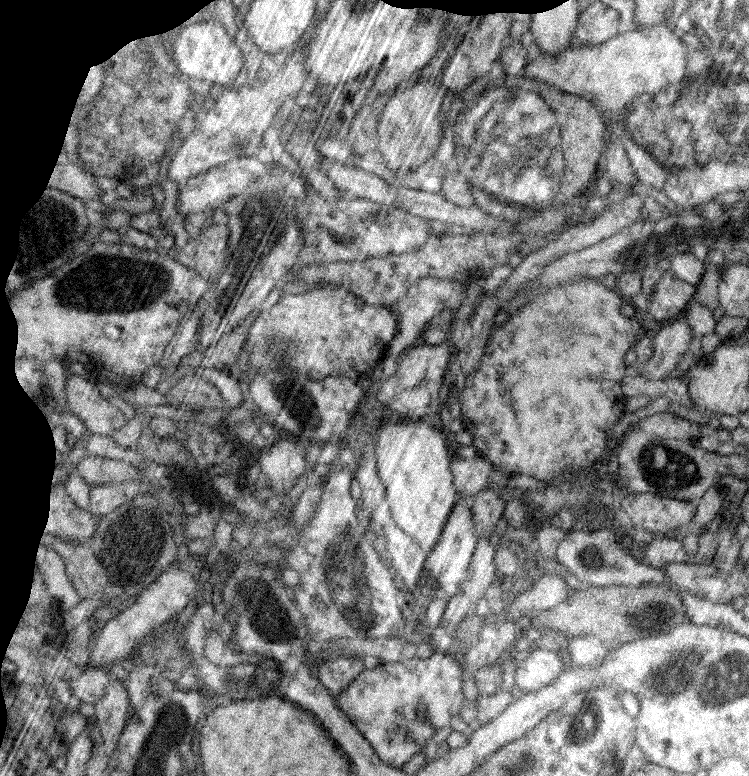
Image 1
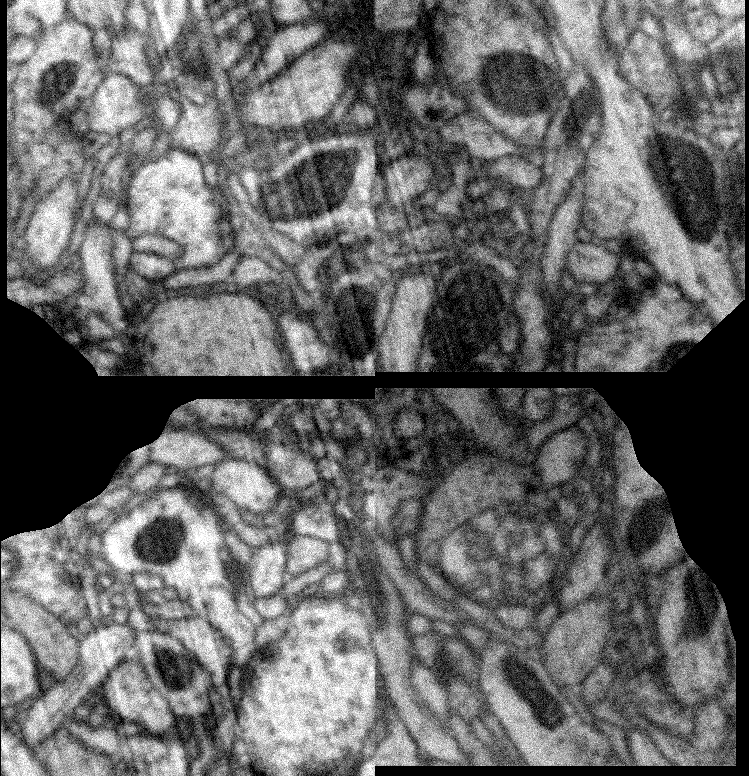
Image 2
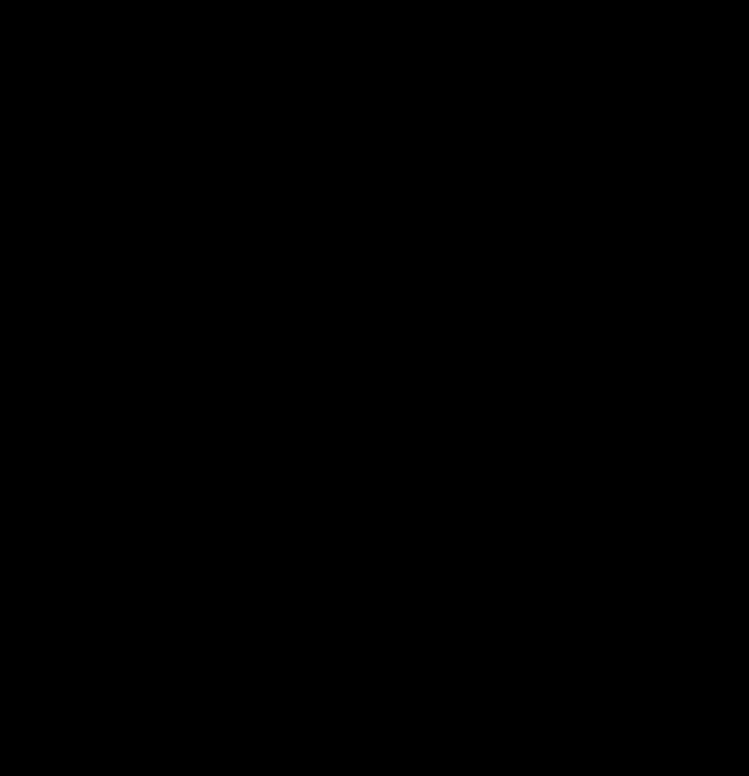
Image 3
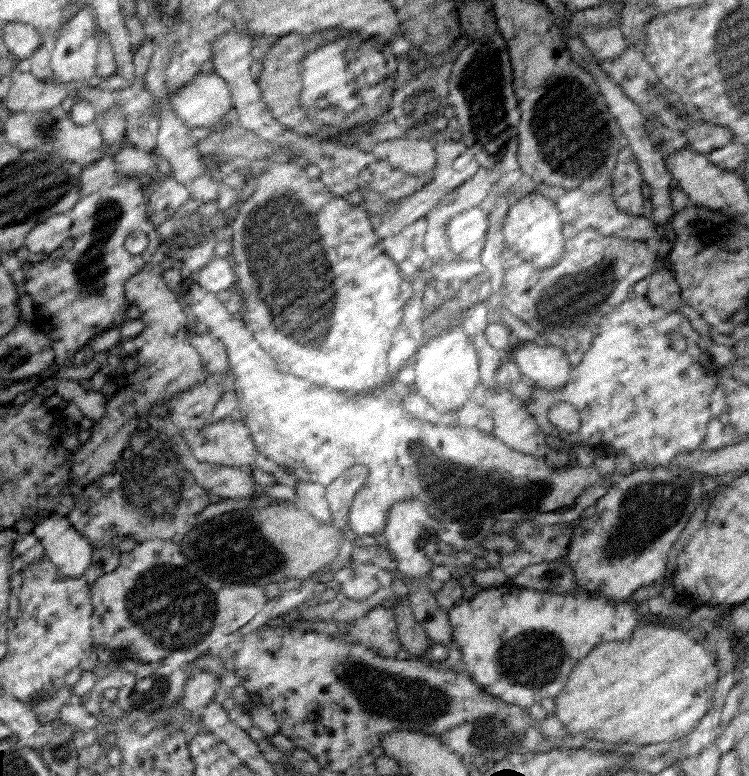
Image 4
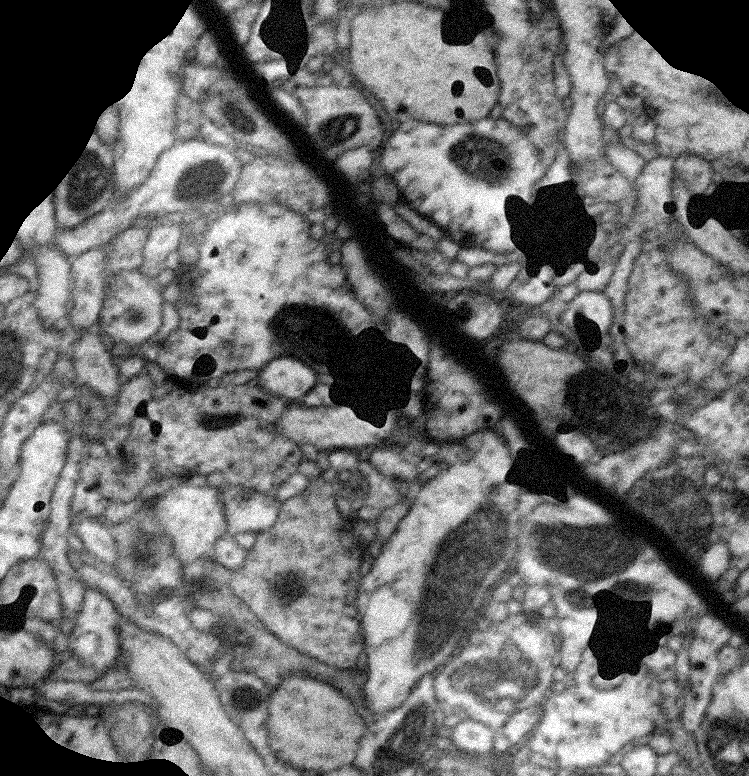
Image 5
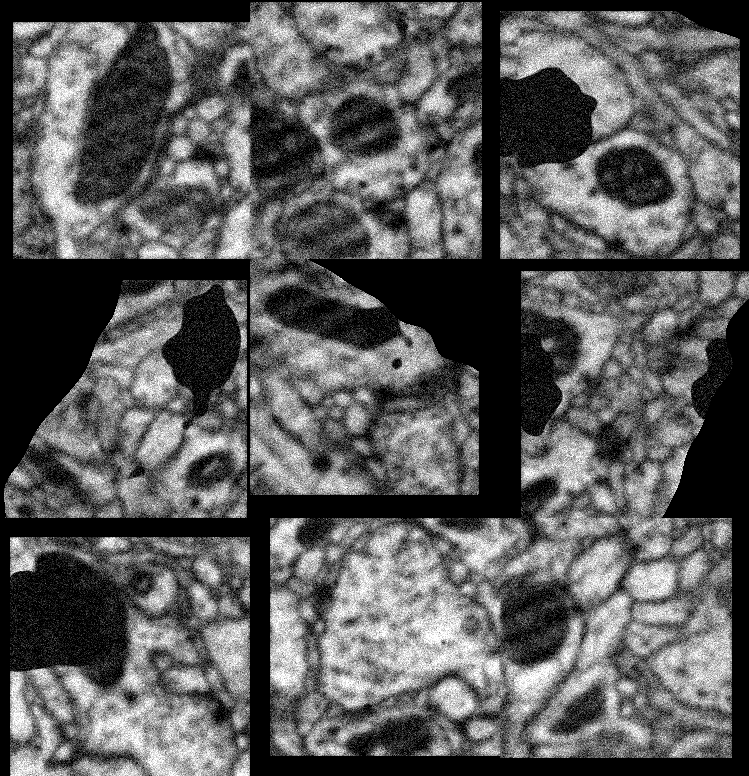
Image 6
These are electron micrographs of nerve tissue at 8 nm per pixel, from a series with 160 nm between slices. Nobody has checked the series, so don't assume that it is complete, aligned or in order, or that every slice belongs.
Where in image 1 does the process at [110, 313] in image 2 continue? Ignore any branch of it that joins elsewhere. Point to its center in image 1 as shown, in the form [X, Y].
[702, 695]

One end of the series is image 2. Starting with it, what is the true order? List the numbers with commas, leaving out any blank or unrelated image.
2, 1, 4, 6, 5

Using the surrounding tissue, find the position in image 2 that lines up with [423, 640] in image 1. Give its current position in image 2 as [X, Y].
[213, 170]

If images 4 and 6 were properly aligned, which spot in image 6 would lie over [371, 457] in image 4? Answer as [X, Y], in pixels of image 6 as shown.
[147, 695]

